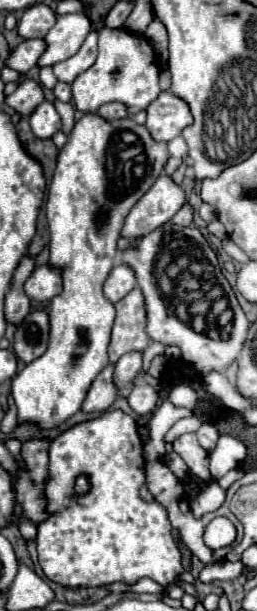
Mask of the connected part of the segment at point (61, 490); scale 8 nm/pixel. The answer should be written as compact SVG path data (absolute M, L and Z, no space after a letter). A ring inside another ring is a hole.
M107 411L107 413L103 413L97 419L83 421L79 425L67 429L65 433L61 433L51 443L51 447L49 447L49 479L47 479L47 485L45 485L45 497L47 497L45 511L47 511L47 519L37 525L37 555L39 555L39 565L41 565L41 569L43 569L43 573L47 575L49 581L59 583L59 585L69 587L69 589L81 589L81 587L103 587L103 585L111 585L111 583L117 583L117 581L135 583L135 581L139 581L143 577L149 577L149 579L155 579L161 585L167 585L167 583L171 583L177 577L177 573L183 571L179 547L177 547L177 543L171 537L171 523L169 523L169 517L167 517L167 509L161 503L157 503L157 501L143 501L141 499L139 489L141 489L143 483L145 483L143 441L141 441L141 437L137 433L135 419L131 415L127 415L127 413L123 413L123 411ZM79 475L87 477L87 481L89 481L89 491L83 493L83 495L77 495L75 493L75 479Z

